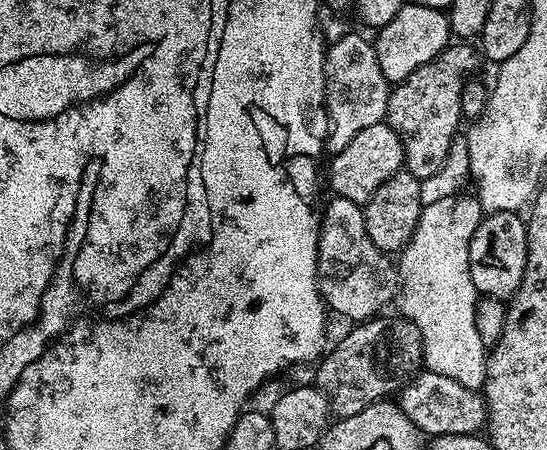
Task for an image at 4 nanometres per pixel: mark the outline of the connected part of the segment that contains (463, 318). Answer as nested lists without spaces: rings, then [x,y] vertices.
[[[461,192],[423,205],[412,238],[399,253],[397,269],[400,289],[398,307],[401,315],[421,332],[423,365],[427,371],[455,378],[462,386],[477,391],[485,385],[487,351],[475,326],[476,304],[480,297],[472,282],[468,246],[483,218],[482,204],[475,195]]]

